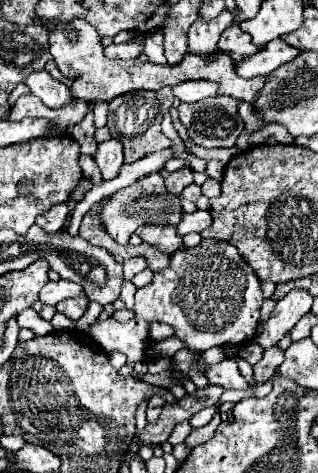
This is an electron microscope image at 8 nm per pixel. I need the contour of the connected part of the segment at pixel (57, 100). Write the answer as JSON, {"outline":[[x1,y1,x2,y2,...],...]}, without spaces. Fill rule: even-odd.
{"outline":[[46,70,32,72,24,84,32,90,34,96,38,96,48,108,64,108,66,104,72,102,70,88,58,80,54,80]]}

